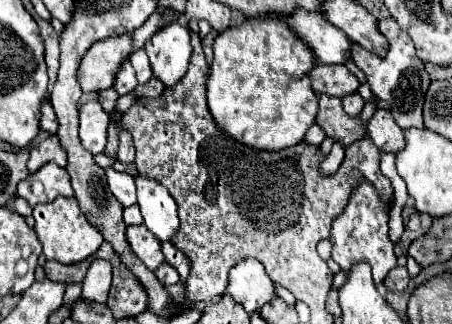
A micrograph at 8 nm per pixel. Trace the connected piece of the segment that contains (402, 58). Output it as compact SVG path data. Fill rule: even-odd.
M384 18L378 20L378 30L386 36L388 40L388 56L376 56L372 52L368 52L366 48L362 48L360 44L352 44L352 60L356 62L356 66L366 74L366 80L374 92L376 98L384 100L390 104L390 112L394 116L394 120L406 130L406 128L422 128L422 104L424 104L424 94L430 86L430 76L424 70L422 60L416 56L414 50L414 42L410 40L410 36L398 28L398 22L394 22L392 18Z

